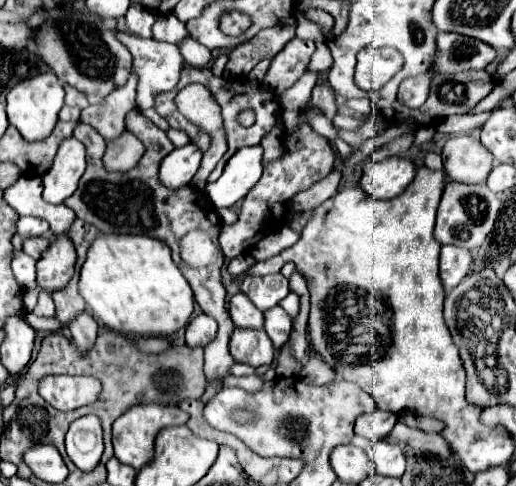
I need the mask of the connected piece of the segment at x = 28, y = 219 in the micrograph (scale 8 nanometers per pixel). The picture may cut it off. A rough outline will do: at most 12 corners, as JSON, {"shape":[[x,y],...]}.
{"shape":[[21,216],[17,234],[21,238],[45,236],[49,224],[41,218]]}

